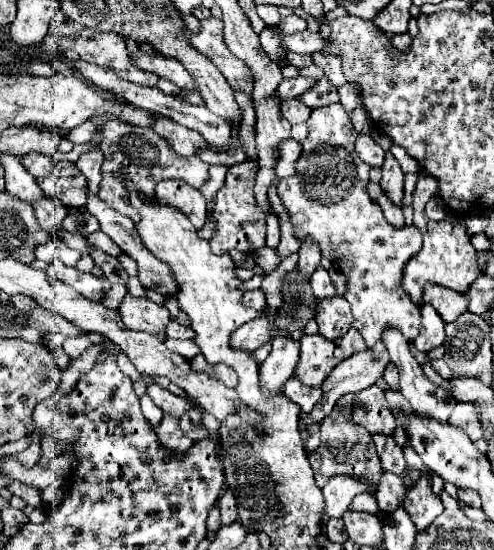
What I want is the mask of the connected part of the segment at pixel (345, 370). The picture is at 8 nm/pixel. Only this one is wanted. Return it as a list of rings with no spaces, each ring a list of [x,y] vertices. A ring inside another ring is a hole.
[[[377,342],[375,348],[353,354],[351,358],[339,362],[335,370],[323,382],[323,398],[315,404],[311,414],[303,414],[303,424],[309,426],[311,422],[321,422],[329,416],[333,404],[349,392],[359,392],[363,388],[373,386],[389,366],[391,358],[383,342]]]

